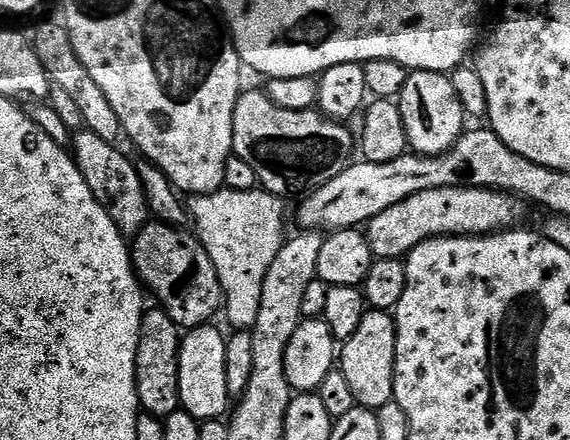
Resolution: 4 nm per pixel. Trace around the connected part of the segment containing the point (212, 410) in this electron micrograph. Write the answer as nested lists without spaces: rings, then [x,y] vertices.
[[[214,324],[195,326],[183,337],[180,348],[180,406],[196,419],[218,420],[231,409],[228,371],[224,368],[226,339],[227,335],[221,334]]]

